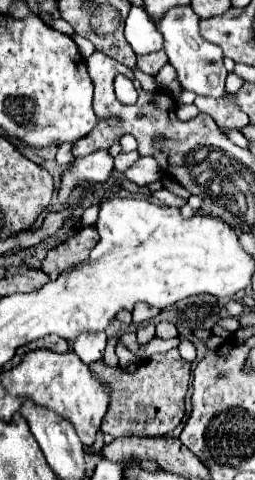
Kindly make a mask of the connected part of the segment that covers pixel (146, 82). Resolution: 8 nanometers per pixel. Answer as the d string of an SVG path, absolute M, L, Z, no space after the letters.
M136 67L133 68L132 71L133 71L134 77L141 82L141 85L144 89L146 90L149 89L151 93L159 89L159 85L155 81L154 77L151 77L145 74L144 72L142 72Z

